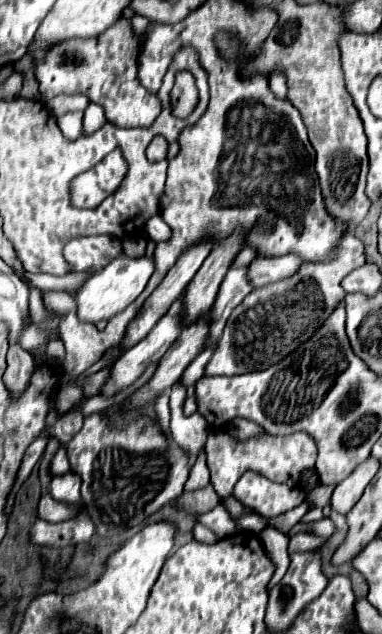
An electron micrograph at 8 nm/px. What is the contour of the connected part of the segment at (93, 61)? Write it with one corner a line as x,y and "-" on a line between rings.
121,17
99,37
67,39
49,47
43,59
35,63
35,77
43,101
51,101
65,93
83,93
91,103
105,109
107,121
115,127
151,127
161,113
161,101
149,93
137,77
137,57
145,43
145,35
137,35
131,21

